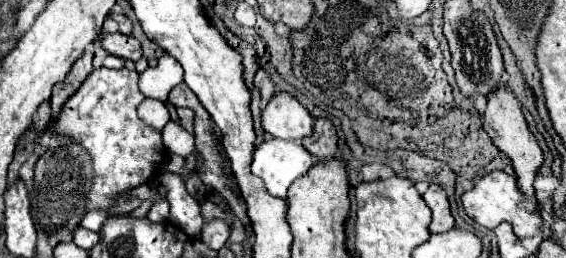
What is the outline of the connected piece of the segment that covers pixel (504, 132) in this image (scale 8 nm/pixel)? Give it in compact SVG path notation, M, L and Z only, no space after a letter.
M501 86L497 92L493 92L487 98L487 110L483 114L483 128L491 136L493 144L511 160L515 176L517 176L517 188L525 196L523 208L535 210L537 208L537 198L535 198L535 190L533 190L533 180L535 180L535 176L537 176L537 172L543 164L543 152L541 152L535 136L527 128L527 122L525 122L523 112L521 112L521 104L517 102L517 98L513 94L509 94L505 90L505 86Z

